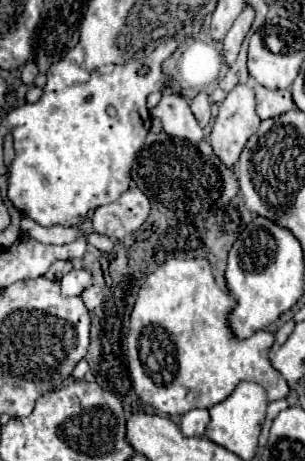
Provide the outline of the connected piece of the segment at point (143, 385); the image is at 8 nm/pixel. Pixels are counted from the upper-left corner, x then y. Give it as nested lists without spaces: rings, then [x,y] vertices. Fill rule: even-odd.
[[[169,258],[161,266],[157,266],[157,270],[147,274],[129,316],[131,322],[127,336],[129,370],[133,376],[133,388],[141,402],[169,416],[185,414],[195,408],[211,408],[217,402],[223,402],[243,380],[261,384],[267,392],[267,402],[289,396],[285,378],[281,378],[281,374],[273,370],[269,360],[269,350],[275,342],[275,334],[259,330],[247,340],[239,340],[229,328],[229,314],[233,312],[233,306],[237,306],[235,298],[215,284],[209,260],[205,258]]]

